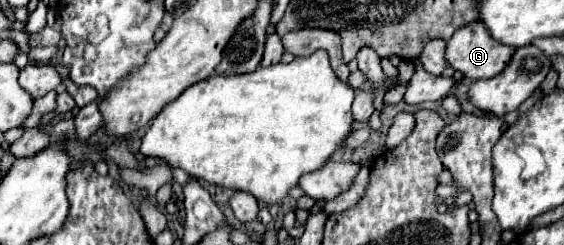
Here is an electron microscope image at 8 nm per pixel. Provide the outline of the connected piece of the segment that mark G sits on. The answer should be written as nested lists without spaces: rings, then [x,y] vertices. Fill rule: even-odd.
[[[476,20],[476,22],[470,22],[470,24],[458,28],[458,32],[448,40],[446,60],[454,70],[460,70],[464,76],[482,80],[482,78],[494,78],[496,74],[500,74],[510,64],[514,52],[516,52],[516,48],[510,48],[510,46],[494,40],[492,34],[488,32],[488,28],[484,26],[484,22]]]

